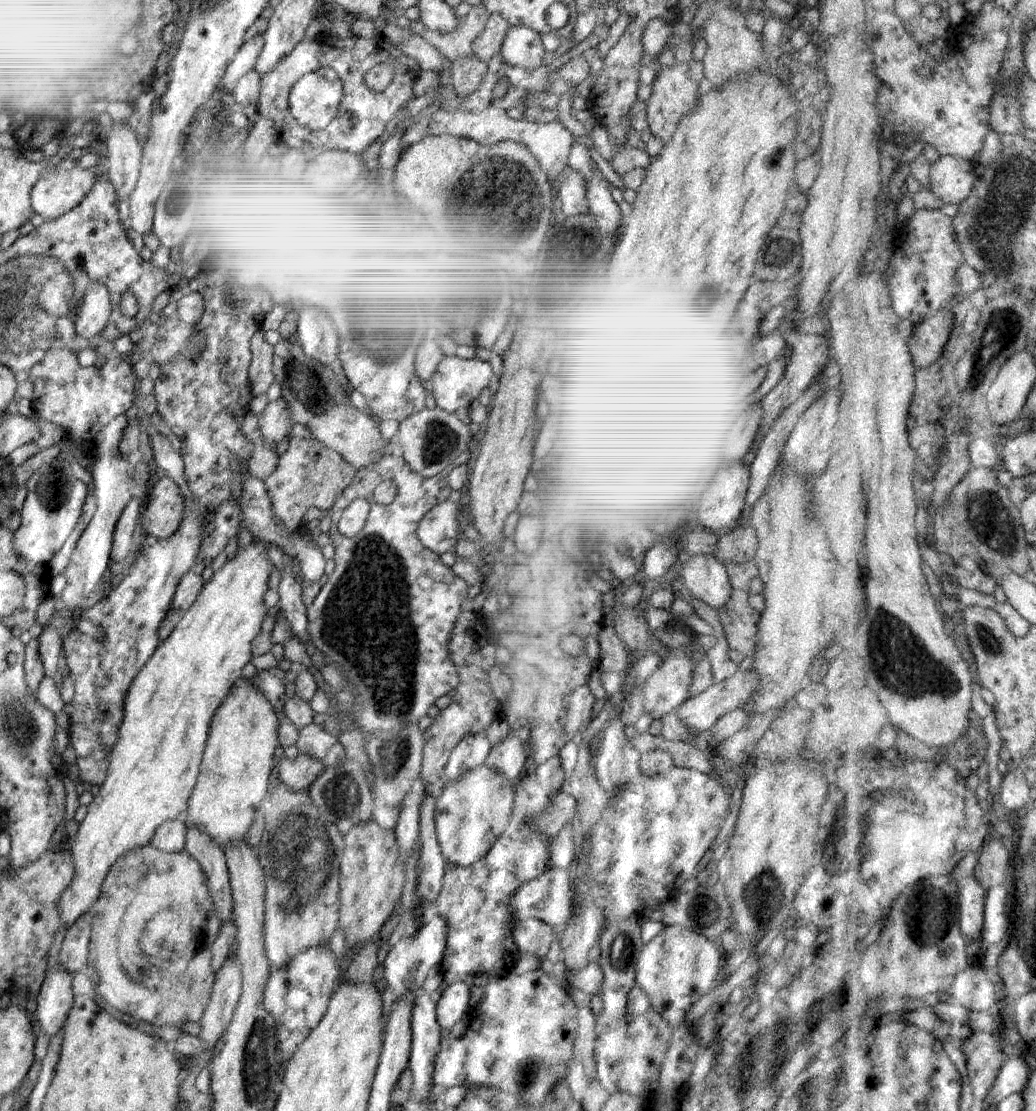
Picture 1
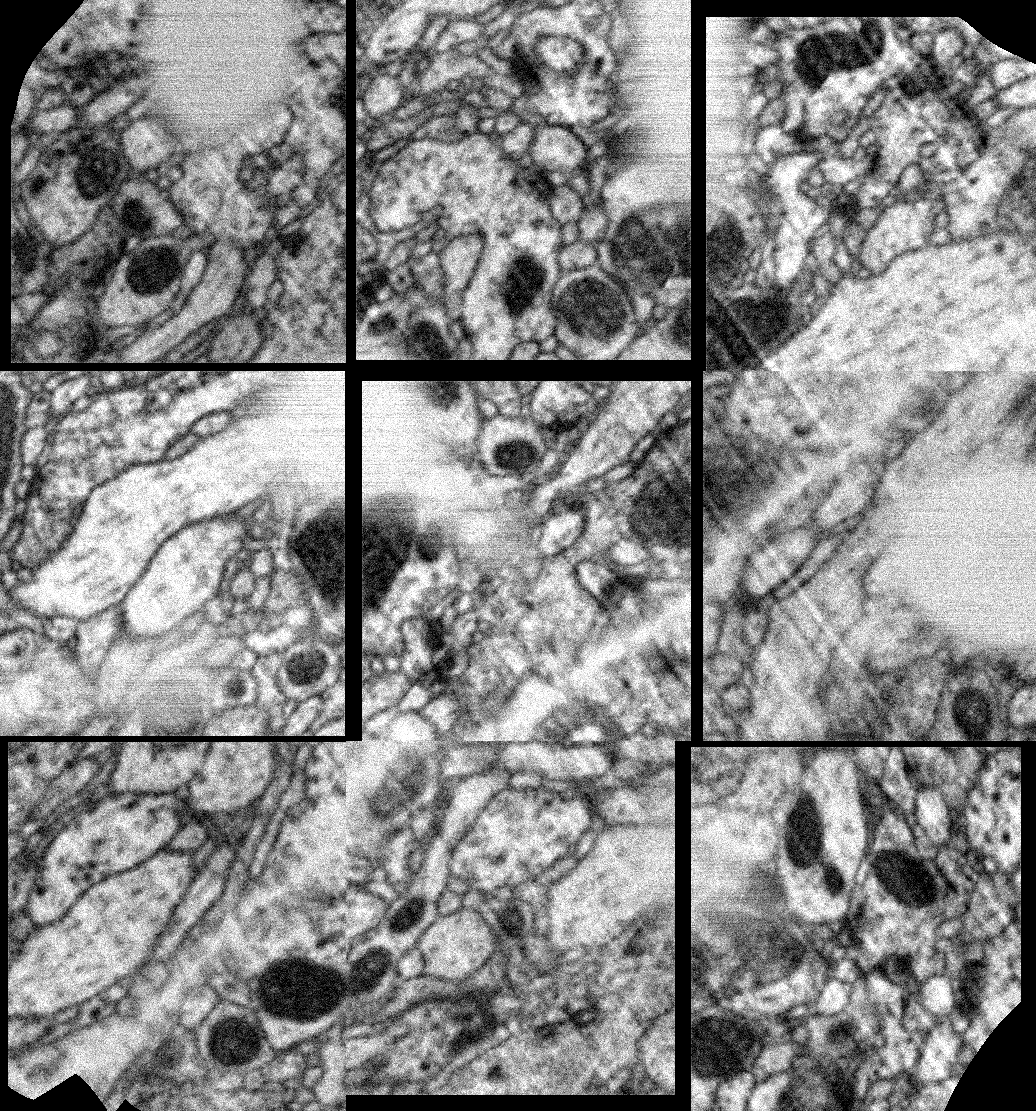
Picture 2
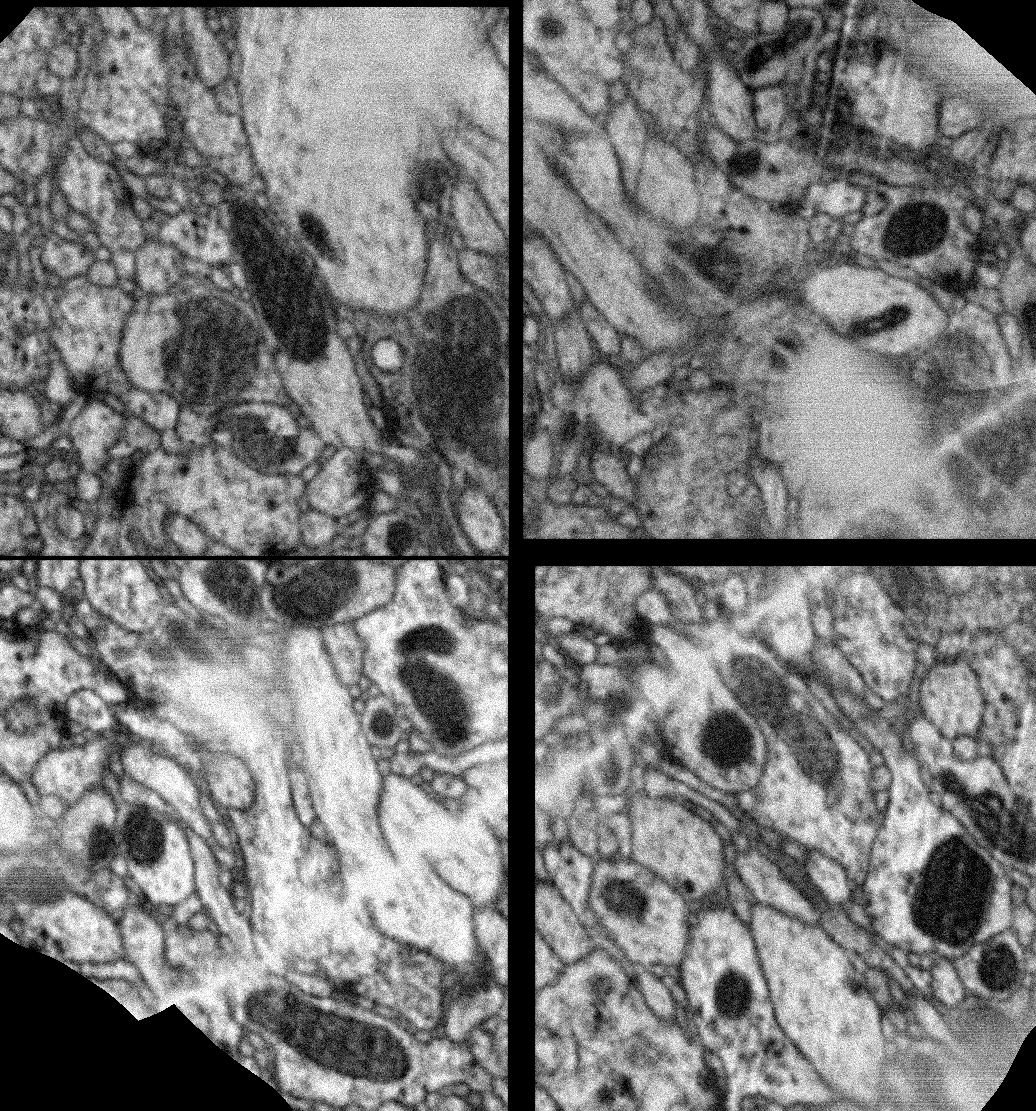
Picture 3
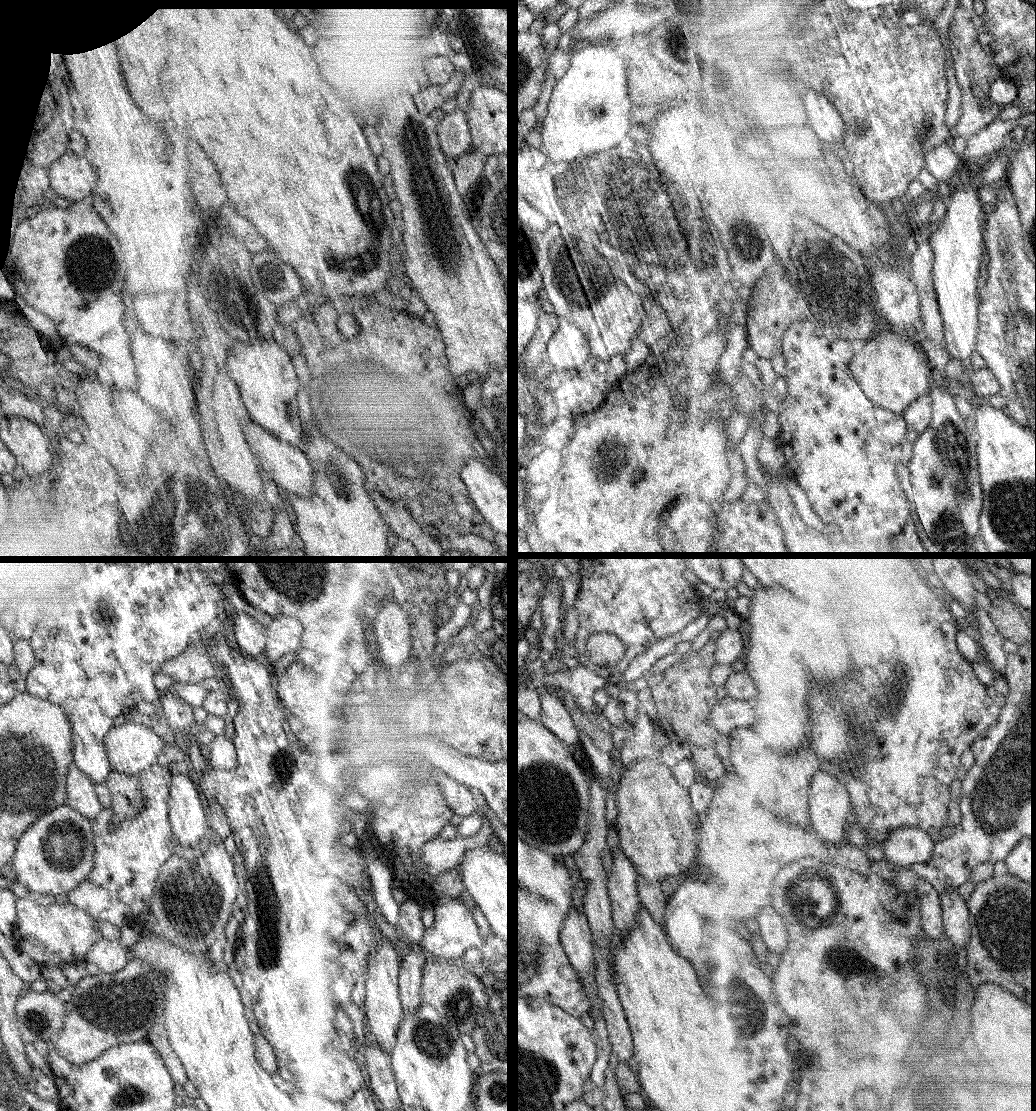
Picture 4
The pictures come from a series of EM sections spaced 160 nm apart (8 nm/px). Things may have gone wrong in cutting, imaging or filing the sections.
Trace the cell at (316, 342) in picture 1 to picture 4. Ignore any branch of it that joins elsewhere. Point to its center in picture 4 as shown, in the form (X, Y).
(185, 815)

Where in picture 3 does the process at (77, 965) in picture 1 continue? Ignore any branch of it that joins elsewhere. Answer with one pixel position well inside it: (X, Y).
(542, 1103)

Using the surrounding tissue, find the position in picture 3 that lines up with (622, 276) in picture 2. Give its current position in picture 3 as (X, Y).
(224, 402)

